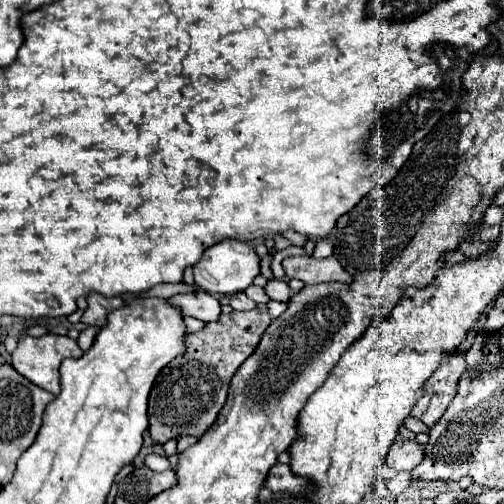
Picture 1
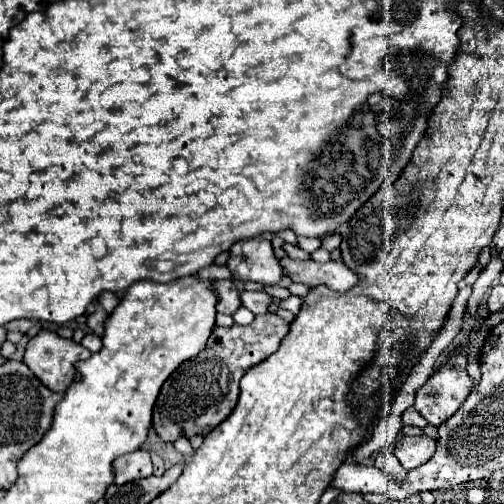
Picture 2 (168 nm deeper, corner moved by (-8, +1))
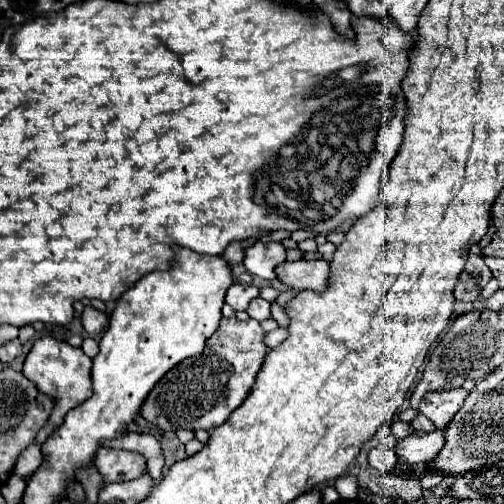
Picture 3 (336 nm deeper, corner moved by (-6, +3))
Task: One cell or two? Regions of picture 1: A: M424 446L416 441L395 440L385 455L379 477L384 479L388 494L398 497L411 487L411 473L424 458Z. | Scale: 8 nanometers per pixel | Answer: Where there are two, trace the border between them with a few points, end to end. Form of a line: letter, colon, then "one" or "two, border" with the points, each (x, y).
A: two, border (383, 464), (394, 470), (408, 471), (410, 473)

